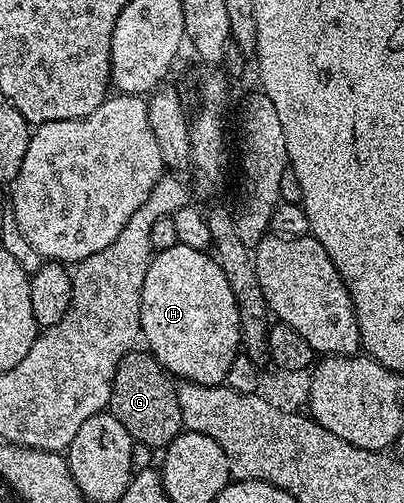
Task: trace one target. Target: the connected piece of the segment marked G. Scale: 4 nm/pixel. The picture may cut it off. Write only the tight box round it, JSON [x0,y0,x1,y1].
[110,349,184,449]

